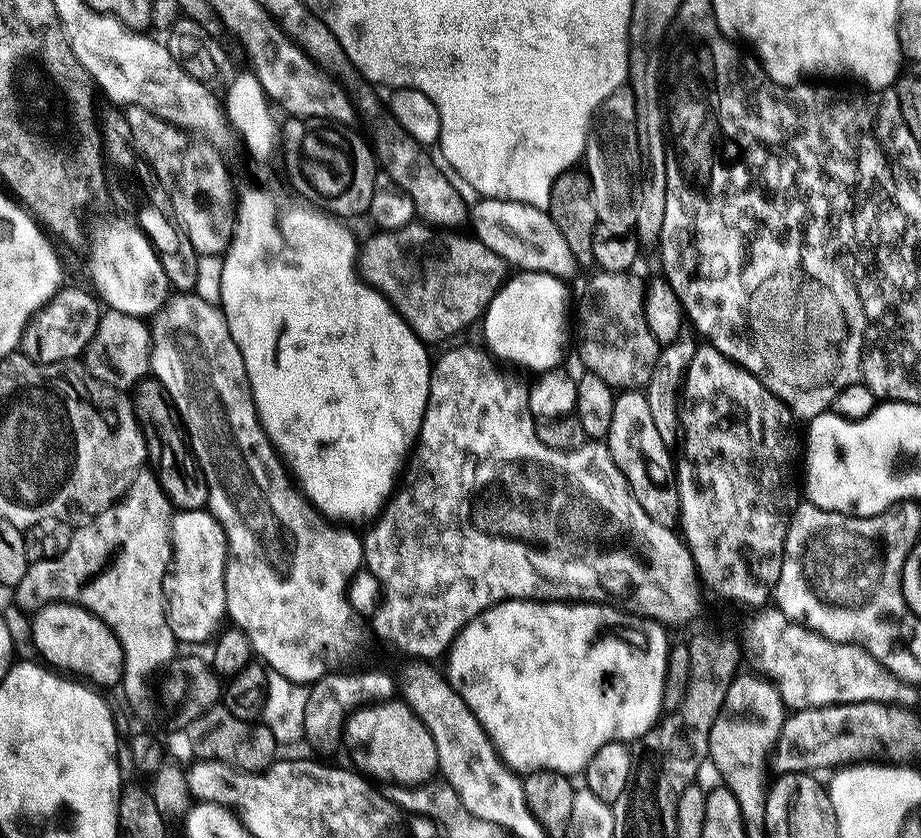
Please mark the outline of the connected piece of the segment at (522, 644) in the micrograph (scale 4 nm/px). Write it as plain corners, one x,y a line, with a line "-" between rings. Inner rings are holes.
506,600
502,604
495,604
493,608
488,608
480,616
475,616
469,624
463,628
460,633
456,635
455,640
452,641
450,649
450,657
452,656
452,664
456,668
473,668
474,671
480,672
480,697
477,698
476,704
474,700
474,711
478,722
484,727
484,733
492,740
492,745
496,748
496,753
500,755
500,759
517,774
527,774
530,772
537,772
545,768
546,770
554,770
555,772
562,772
565,774
583,773
584,769
588,767
590,758
594,758
594,754
598,750
602,750
602,746
613,742
633,742
639,736
644,736
655,729
662,713
664,712
664,679
668,670
668,653
670,651
670,643
668,644
668,636
664,633
665,625
663,623
654,621
649,618
637,616
627,610
621,610
619,607
613,606
608,602
545,602
543,600

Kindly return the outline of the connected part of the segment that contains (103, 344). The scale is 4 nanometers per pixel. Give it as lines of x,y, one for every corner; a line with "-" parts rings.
105,311
94,330
94,338
84,349
82,360
88,363
87,375
101,380
103,384
121,390
135,389
149,375
152,363
152,333
149,325
130,314

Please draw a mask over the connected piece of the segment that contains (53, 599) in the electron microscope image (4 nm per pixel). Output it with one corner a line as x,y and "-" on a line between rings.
141,470
132,479
124,495
102,514
77,527
72,533
70,546
61,556
52,560
33,560
26,570
26,578
14,589
14,604
28,614
46,604
63,602
86,606
118,638
124,651
126,669
127,707
136,712
152,712
158,700
148,696
152,688
148,679
156,671
167,669
178,652
178,641
168,625
166,607
166,577
172,563
172,518
174,505
162,490
156,473

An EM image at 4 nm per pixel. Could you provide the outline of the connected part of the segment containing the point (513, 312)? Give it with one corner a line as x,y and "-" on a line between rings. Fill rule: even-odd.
521,271
506,280
482,317
487,351
500,360
529,368
532,374
553,371
564,356
564,331
570,328
568,288
564,284
561,277
545,272

